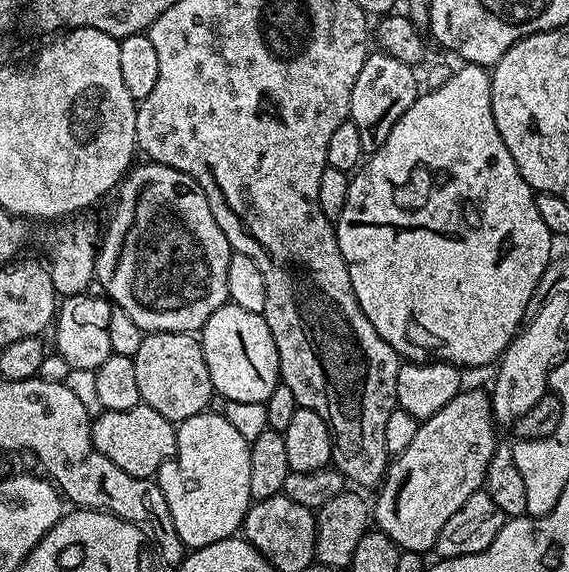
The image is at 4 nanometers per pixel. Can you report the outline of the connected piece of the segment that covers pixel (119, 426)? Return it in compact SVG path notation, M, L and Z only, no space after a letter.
M144 404L127 408L127 412L101 410L92 419L91 425L95 448L103 452L107 460L119 464L123 472L131 472L131 476L153 478L162 464L169 461L177 450L177 426L159 416L155 408Z

